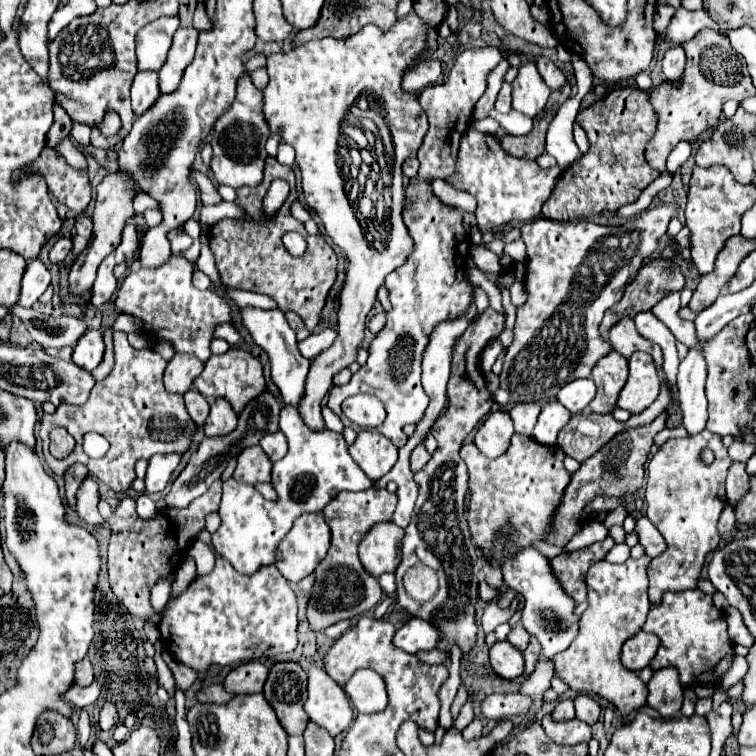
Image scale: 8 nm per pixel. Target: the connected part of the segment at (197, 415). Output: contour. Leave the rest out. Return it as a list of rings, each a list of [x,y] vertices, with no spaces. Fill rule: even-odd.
[[[191,388],[189,392],[185,392],[183,398],[185,398],[185,406],[187,406],[189,416],[193,418],[193,422],[195,424],[203,424],[205,418],[207,418],[207,414],[209,414],[209,402],[195,388]]]

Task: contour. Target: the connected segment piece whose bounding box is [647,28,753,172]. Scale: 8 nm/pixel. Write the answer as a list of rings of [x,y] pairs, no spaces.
[[[705,28],[681,46],[687,52],[683,80],[679,84],[663,82],[659,88],[651,90],[651,104],[655,106],[659,124],[653,140],[647,144],[647,164],[659,172],[665,172],[665,160],[679,140],[695,142],[701,132],[719,122],[725,100],[743,102],[753,96],[753,82],[747,74],[747,64],[743,62],[743,56],[735,52],[727,36]]]

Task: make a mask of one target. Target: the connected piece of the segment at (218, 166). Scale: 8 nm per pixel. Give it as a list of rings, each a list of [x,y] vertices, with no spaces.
[[[243,74],[243,78],[239,78],[237,82],[237,98],[229,114],[223,114],[223,118],[215,122],[215,134],[211,138],[211,146],[213,146],[211,170],[219,184],[225,184],[231,188],[261,184],[261,172],[267,158],[265,142],[269,138],[269,128],[263,118],[261,106],[263,106],[261,90],[253,86],[249,74]]]

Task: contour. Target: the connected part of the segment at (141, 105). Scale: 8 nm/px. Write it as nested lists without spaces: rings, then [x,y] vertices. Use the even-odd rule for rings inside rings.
[[[139,70],[131,84],[131,104],[135,114],[143,114],[151,102],[159,98],[159,80],[153,70]]]

